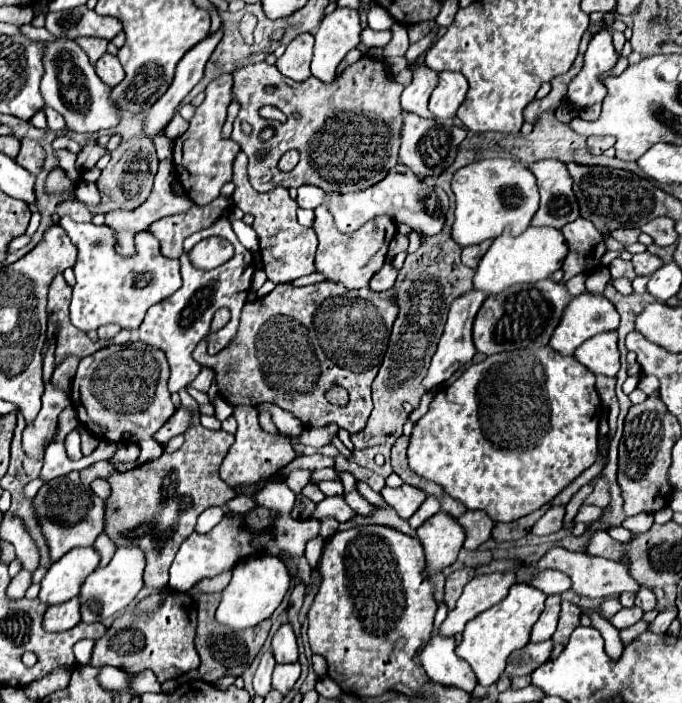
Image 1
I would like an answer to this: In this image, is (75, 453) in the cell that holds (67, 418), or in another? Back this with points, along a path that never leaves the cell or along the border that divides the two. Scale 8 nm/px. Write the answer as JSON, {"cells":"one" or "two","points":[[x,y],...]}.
{"cells":"two","points":[[63,441],[73,430],[80,429]]}

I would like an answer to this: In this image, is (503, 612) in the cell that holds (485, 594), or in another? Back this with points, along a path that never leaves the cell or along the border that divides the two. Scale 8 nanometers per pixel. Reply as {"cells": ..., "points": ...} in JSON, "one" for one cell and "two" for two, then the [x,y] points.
{"cells":"two","points":[[462,633],[470,619],[500,603],[508,595],[510,587],[517,582]]}

